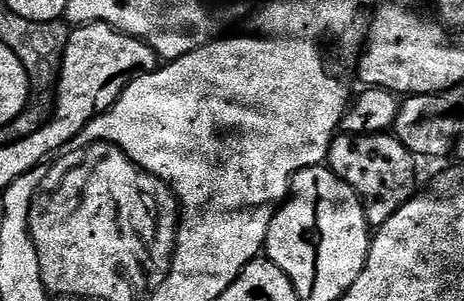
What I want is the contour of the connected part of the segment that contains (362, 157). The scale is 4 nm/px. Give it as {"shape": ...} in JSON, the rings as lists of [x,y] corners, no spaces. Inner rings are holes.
{"shape":[[[339,134],[334,137],[328,157],[328,167],[362,197],[366,217],[374,230],[414,199],[419,187],[418,168],[414,164],[416,157],[392,134]]]}

